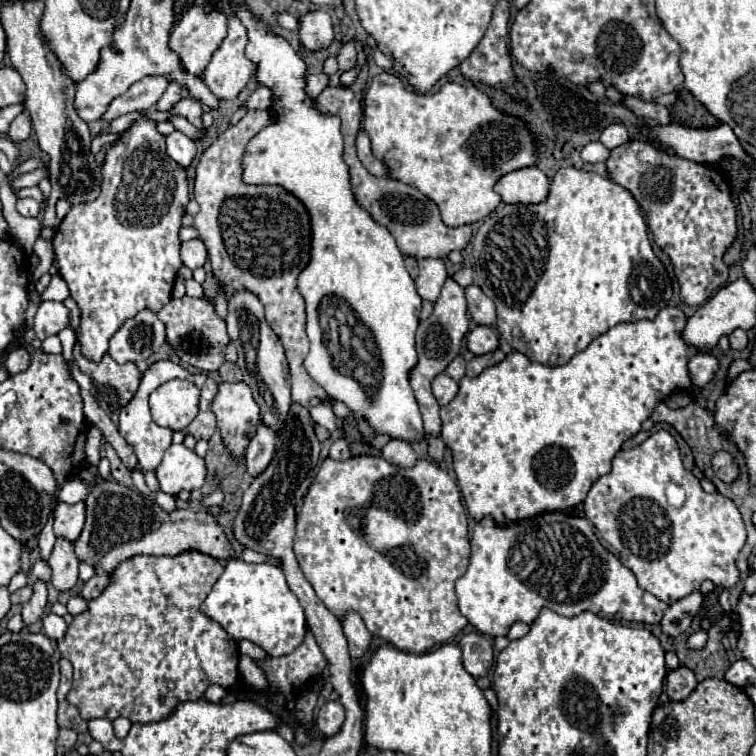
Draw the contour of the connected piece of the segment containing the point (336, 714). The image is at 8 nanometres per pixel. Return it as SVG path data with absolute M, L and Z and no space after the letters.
M326 702L318 716L316 716L316 726L324 736L336 734L344 724L344 708L340 702Z

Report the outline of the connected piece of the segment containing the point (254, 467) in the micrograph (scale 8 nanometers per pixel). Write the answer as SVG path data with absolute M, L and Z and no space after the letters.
M260 422L258 432L250 440L250 446L246 450L246 466L248 466L250 476L256 478L260 472L264 472L264 468L268 468L274 452L276 452L276 434Z

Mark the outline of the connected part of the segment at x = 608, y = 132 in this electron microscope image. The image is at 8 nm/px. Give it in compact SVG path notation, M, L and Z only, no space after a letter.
M612 124L612 126L608 126L604 132L602 132L602 136L600 136L600 142L606 146L606 148L616 148L616 146L622 146L622 144L626 144L630 140L630 136L628 136L628 130L626 130L626 126L624 124Z

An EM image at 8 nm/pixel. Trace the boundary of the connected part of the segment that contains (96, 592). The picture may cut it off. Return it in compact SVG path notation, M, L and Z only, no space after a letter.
M100 572L100 574L94 574L88 582L84 582L82 584L82 590L80 590L80 596L84 598L84 600L92 600L92 598L96 598L96 596L100 596L100 592L108 586L108 582L110 582L110 576L106 574L106 572Z

